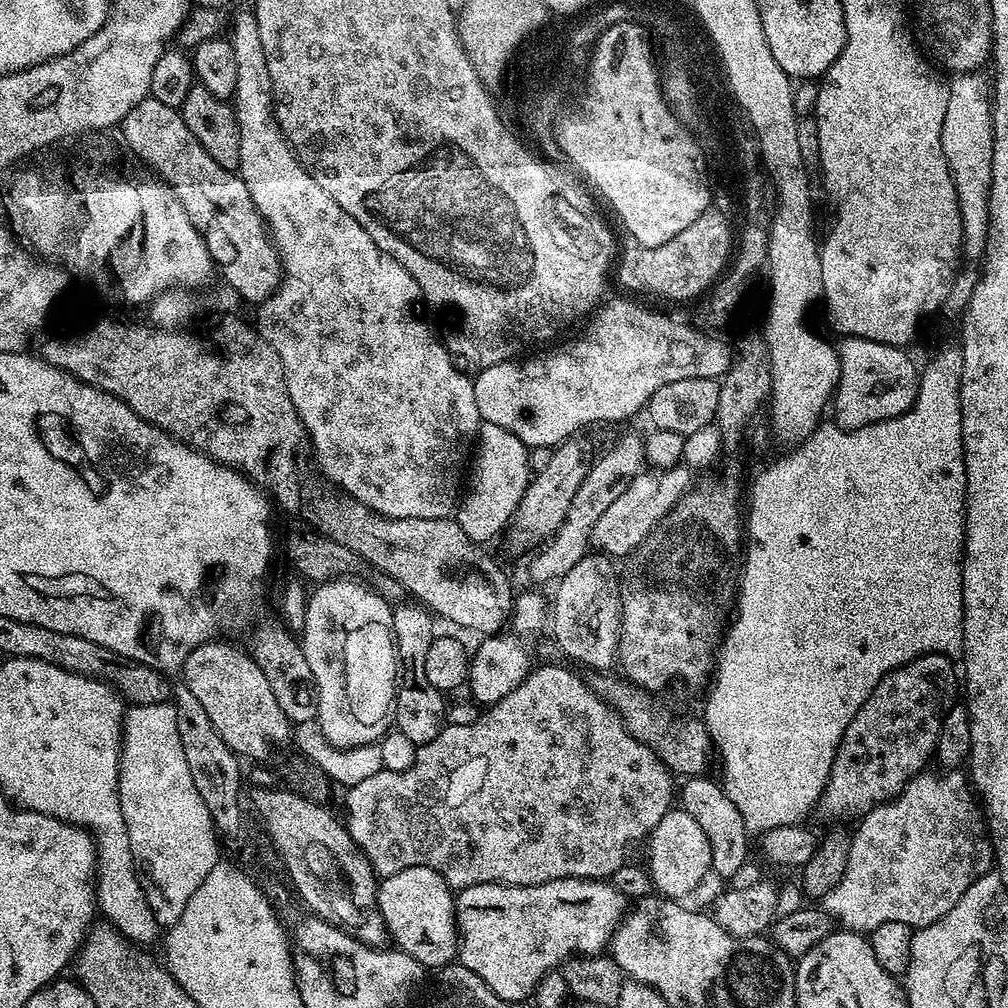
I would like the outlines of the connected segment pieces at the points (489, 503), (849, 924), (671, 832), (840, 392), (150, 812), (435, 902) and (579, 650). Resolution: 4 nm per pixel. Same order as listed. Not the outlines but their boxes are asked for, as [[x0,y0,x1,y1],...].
[[456,423,532,543],[822,770,994,934],[646,810,711,898],[835,335,920,428],[120,703,221,930],[376,866,457,970],[550,554,620,672]]

